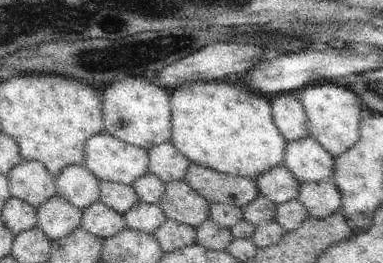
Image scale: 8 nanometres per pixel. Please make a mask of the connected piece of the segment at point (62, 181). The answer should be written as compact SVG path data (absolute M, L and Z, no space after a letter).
M70 165L55 179L56 194L84 211L99 201L99 183L84 165Z

